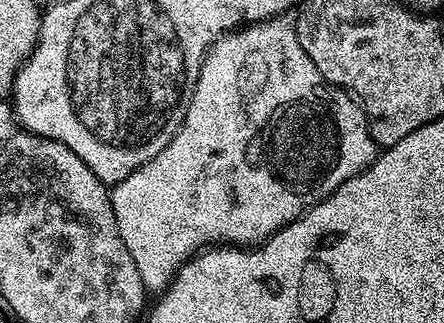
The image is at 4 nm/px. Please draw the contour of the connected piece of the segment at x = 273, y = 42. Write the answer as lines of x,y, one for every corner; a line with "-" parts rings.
288,18
264,19
261,23
251,23
238,27
227,35
221,36
209,48
201,61
201,72
197,84
193,86
193,95
189,98
189,108
185,110
185,119
181,128
173,134
173,140
151,161
147,161
139,169
135,169
123,181
112,184
111,205
115,213
115,225
119,229
119,237
123,237
123,245
127,245
127,253
131,253
131,261
135,261
135,269
139,269
139,277
143,281
146,292
160,293
169,286
177,270
199,251
206,250
207,245
256,245
264,243
281,227
295,221
309,208
323,201
343,181
355,177
360,171
366,171
379,154
377,142
369,132
369,121
364,114
333,116
333,99
325,79
311,65
311,57
303,53
303,45
299,45
299,37
295,33
292,22

